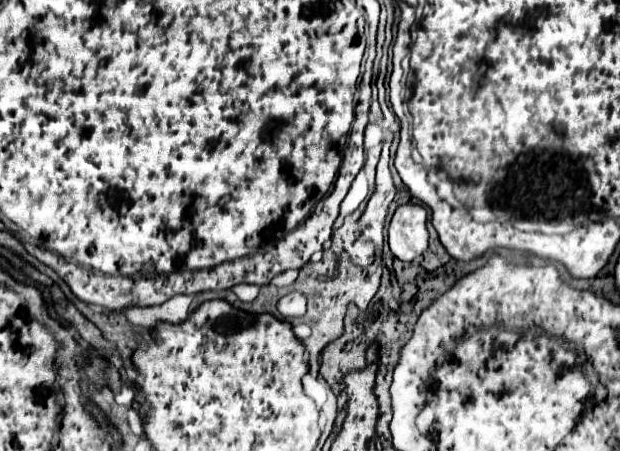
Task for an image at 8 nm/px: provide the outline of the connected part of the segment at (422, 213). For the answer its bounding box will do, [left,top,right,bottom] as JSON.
[389,205,427,261]

